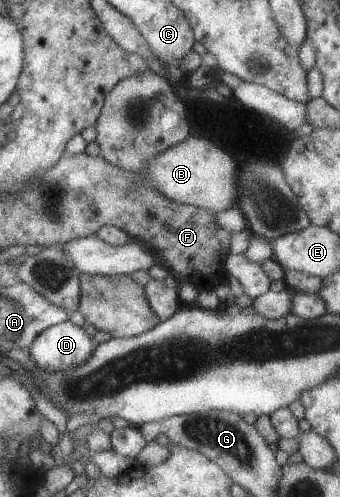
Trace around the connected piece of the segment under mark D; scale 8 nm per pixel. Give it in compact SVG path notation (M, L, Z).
M67 319L37 335L29 351L31 360L41 371L55 373L85 363L95 344L94 338L89 337L83 327Z

